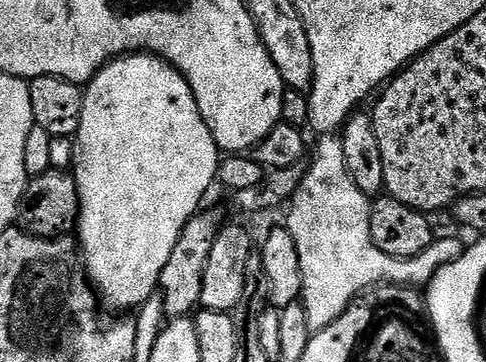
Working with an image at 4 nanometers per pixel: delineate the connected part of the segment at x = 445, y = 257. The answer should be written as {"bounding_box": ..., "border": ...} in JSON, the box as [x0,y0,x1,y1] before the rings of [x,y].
{"bounding_box":[287,136,466,329],"border":[[[341,136],[323,137],[317,144],[317,157],[311,160],[297,193],[293,195],[287,221],[291,238],[295,238],[295,250],[299,250],[299,266],[303,274],[300,303],[307,310],[310,329],[331,326],[331,322],[346,312],[358,296],[378,286],[424,285],[440,268],[465,253],[466,245],[461,244],[459,237],[438,235],[422,256],[413,260],[383,254],[383,250],[371,242],[371,200],[359,190],[359,186],[355,186],[355,182],[351,182],[351,174],[347,174]]]}

